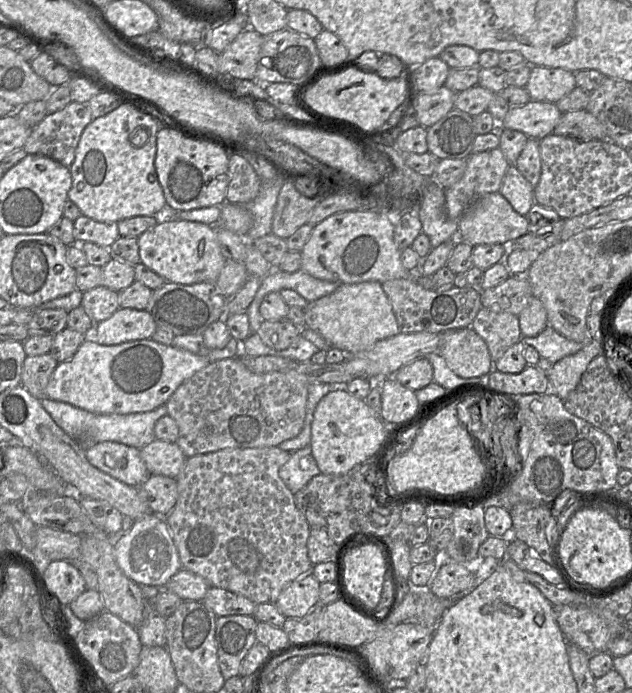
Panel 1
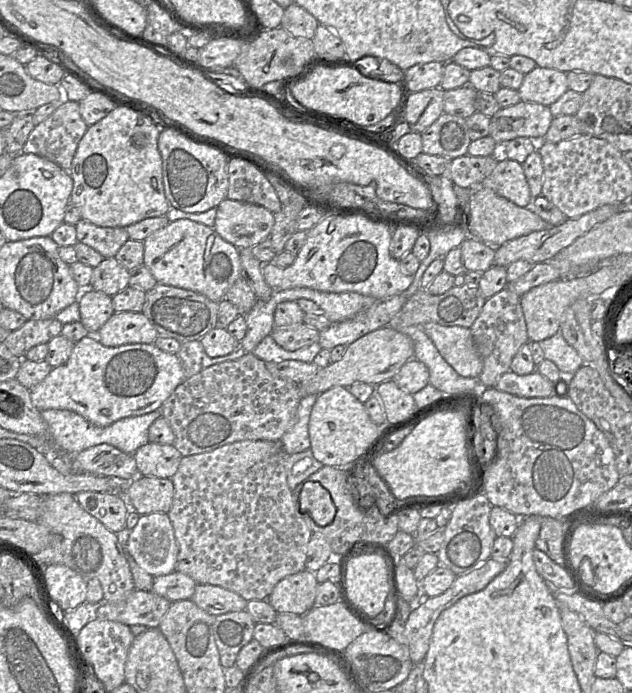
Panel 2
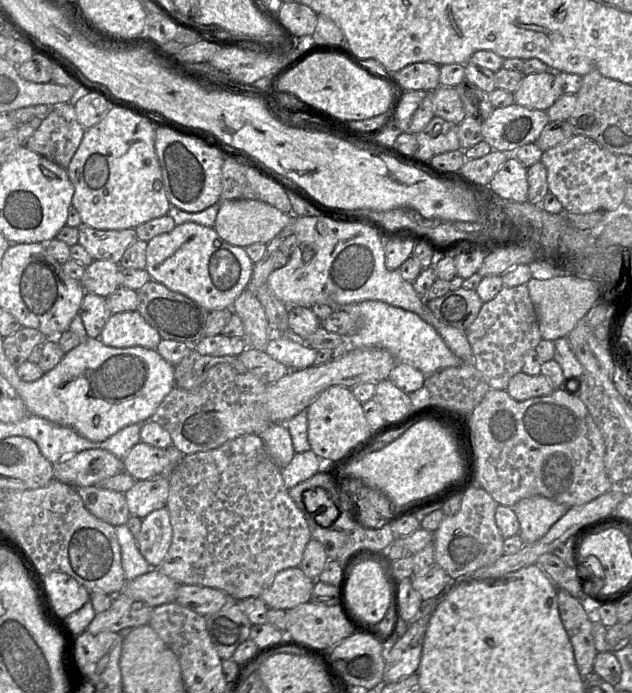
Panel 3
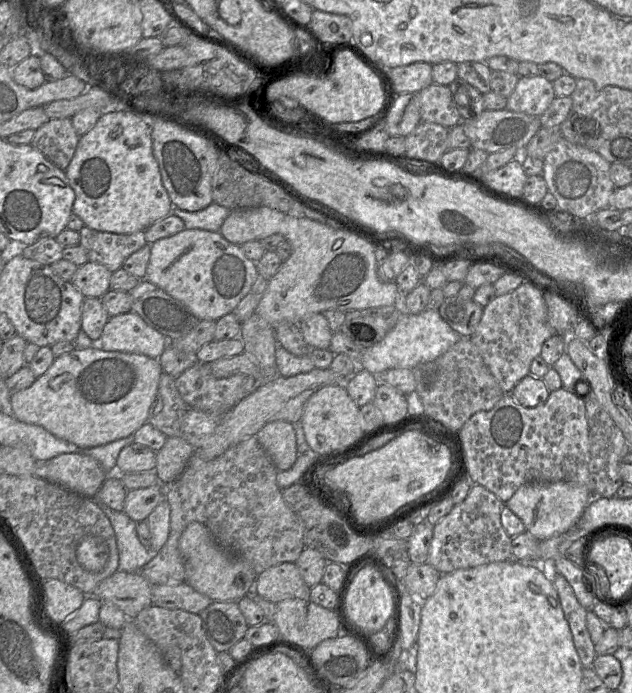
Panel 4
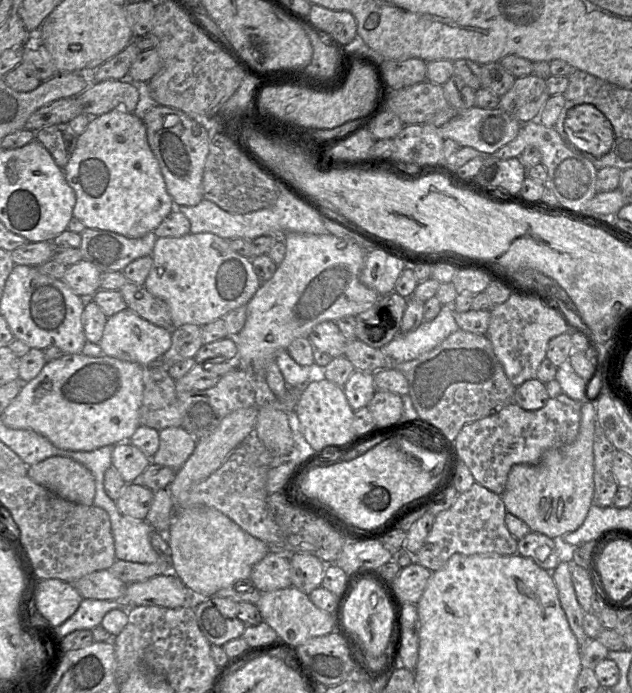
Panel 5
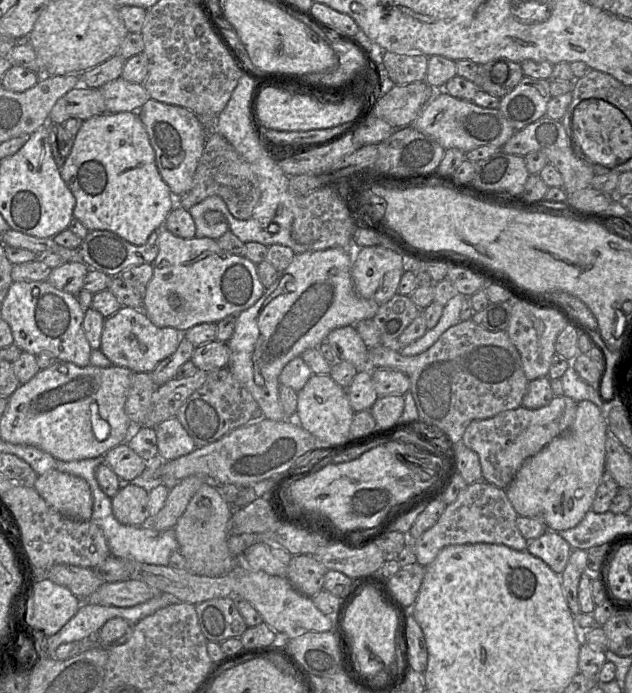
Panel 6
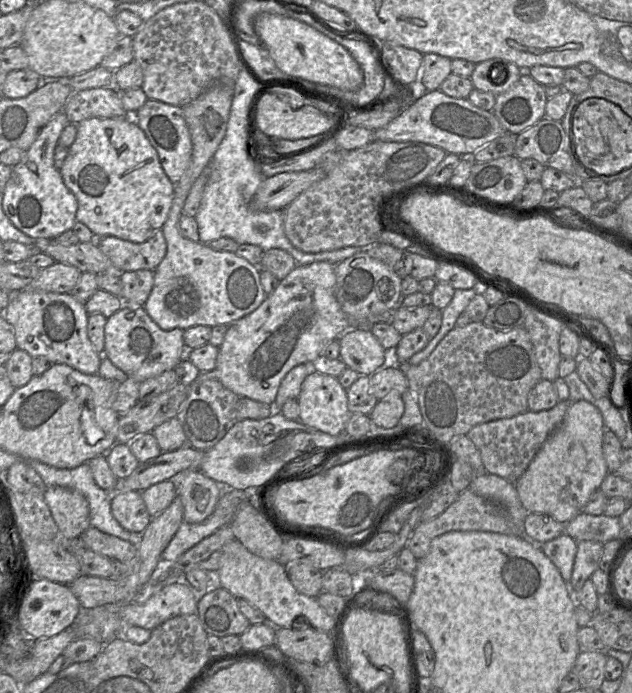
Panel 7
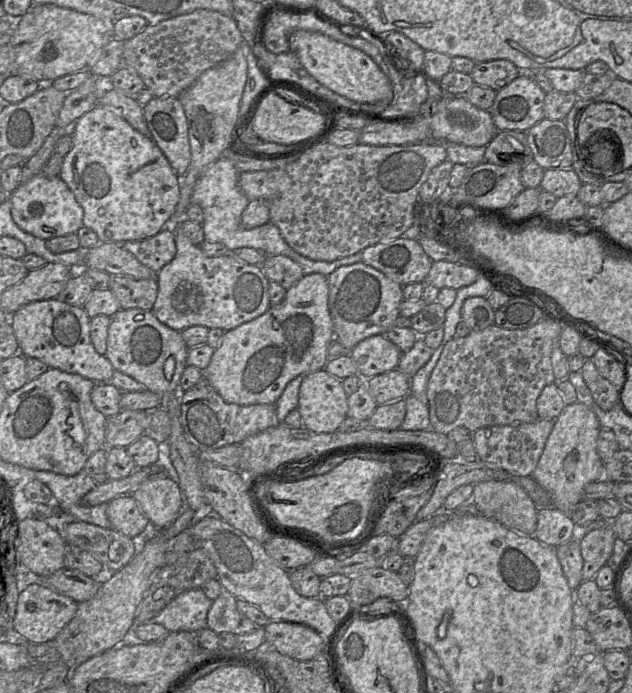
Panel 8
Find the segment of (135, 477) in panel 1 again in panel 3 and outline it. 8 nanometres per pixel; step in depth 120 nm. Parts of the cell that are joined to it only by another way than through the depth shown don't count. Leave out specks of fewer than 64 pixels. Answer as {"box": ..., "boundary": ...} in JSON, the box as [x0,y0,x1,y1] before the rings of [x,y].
{"box":[52,449,123,488],"boundary":[[[88,449],[52,463],[54,479],[75,488],[95,486],[123,470],[122,460],[104,449]]]}

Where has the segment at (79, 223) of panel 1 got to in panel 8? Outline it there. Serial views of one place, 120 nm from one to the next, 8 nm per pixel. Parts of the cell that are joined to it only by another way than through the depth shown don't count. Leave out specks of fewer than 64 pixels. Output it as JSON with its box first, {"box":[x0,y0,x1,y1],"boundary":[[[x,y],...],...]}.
{"box":[122,223,177,273],"boundary":[[[170,223],[157,235],[141,241],[127,241],[122,247],[132,253],[142,264],[158,273],[176,256],[177,247],[174,223]]]}

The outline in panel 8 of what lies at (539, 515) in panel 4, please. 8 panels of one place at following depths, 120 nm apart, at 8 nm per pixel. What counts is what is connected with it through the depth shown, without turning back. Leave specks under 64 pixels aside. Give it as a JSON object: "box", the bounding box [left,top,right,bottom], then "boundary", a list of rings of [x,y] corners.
{"box":[531,404,604,513],"boundary":[[[585,404],[566,405],[555,419],[539,461],[531,477],[551,496],[552,506],[569,513],[583,499],[585,486],[604,476],[604,463],[597,452],[601,425],[596,414]]]}

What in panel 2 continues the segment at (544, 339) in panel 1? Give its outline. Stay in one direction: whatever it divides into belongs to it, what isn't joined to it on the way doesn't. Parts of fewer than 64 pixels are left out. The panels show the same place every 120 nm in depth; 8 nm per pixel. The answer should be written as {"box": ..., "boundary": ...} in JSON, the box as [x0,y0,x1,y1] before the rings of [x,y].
{"box":[539,331,584,376],"boundary":[[[560,331],[539,343],[545,359],[555,363],[563,376],[573,376],[584,365],[582,357],[568,344]]]}

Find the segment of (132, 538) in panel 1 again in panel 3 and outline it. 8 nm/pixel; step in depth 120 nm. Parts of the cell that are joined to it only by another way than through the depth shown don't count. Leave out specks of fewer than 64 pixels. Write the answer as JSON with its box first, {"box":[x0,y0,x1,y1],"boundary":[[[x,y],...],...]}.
{"box":[136,507,172,568],"boundary":[[[166,507],[154,510],[142,519],[136,541],[140,553],[151,568],[157,568],[162,563],[171,545],[172,535],[170,515]]]}

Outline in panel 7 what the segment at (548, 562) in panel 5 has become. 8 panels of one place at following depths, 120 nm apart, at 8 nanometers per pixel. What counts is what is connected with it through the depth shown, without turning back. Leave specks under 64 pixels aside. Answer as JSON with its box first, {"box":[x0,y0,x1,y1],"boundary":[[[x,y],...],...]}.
{"box":[540,533,577,583],"boundary":[[[563,533],[555,539],[543,543],[540,548],[558,568],[563,579],[569,583],[577,552],[577,541]]]}

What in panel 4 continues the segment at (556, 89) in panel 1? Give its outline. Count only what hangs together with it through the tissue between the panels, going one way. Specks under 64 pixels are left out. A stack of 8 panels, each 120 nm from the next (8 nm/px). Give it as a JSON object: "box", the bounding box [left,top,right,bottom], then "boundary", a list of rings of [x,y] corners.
{"box":[506,77,555,117],"boundary":[[[519,77],[514,91],[507,97],[506,109],[539,117],[555,97],[553,83],[546,78]]]}

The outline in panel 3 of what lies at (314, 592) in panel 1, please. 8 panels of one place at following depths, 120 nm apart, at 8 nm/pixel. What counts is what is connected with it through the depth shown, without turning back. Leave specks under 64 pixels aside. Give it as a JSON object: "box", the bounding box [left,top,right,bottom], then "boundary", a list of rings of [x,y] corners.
{"box":[260,567,314,610],"boundary":[[[291,567],[279,571],[260,594],[268,608],[288,610],[311,599],[314,580],[307,577],[300,567]]]}

